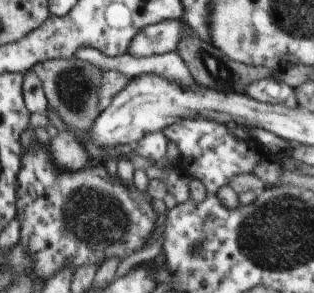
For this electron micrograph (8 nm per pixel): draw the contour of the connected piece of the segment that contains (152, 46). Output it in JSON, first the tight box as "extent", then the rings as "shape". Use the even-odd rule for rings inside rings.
{"extent":[126,18,186,58],"shape":[[[182,18],[148,25],[130,41],[126,54],[141,58],[173,52],[177,49],[177,44],[182,38],[182,30],[186,27]]]}

